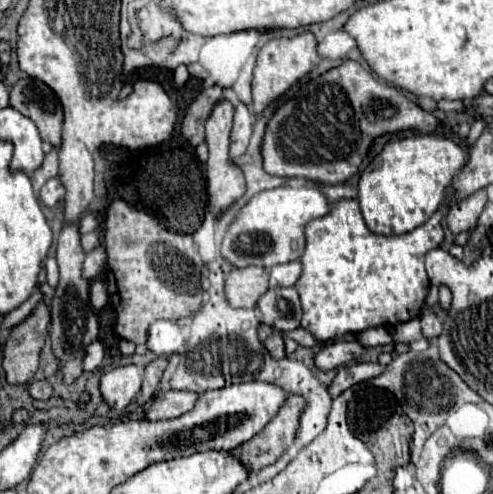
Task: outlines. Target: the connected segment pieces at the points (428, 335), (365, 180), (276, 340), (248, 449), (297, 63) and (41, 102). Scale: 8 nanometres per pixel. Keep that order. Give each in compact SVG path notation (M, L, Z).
M424 308L422 314L424 314L422 316L422 334L424 334L424 338L428 342L434 342L440 336L440 332L442 332L442 322L438 320L438 316L434 316L430 312L430 308Z
M412 134L412 136L388 142L384 150L368 164L368 168L362 172L358 182L358 190L360 190L358 202L360 202L360 210L362 210L366 226L380 236L400 236L424 224L444 202L444 194L452 186L452 180L462 168L464 160L466 160L464 148L436 134Z
M262 324L260 330L258 330L258 334L260 334L260 340L264 342L264 346L270 350L272 358L282 360L286 356L284 354L284 338L282 338L282 334L278 330L274 330L268 324Z
M290 394L288 402L280 408L280 414L276 414L276 418L266 428L260 434L256 434L256 438L236 448L244 450L244 462L252 466L252 472L274 464L284 454L284 450L290 448L290 444L296 438L304 408L306 400L298 394Z
M310 32L296 34L292 38L272 38L266 46L262 46L258 52L258 62L254 68L254 82L252 82L254 116L260 116L262 110L266 110L274 100L286 94L300 78L310 74L318 66L318 62L320 58L316 54L316 40Z
M18 80L10 90L10 106L28 116L40 130L44 142L60 148L64 112L58 96L40 80Z

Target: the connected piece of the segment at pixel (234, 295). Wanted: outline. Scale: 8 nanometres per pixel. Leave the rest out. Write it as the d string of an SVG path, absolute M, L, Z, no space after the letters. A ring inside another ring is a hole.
M248 266L248 268L236 268L228 274L226 282L226 294L232 306L240 308L256 308L258 300L262 294L268 292L268 270L258 268L258 266Z

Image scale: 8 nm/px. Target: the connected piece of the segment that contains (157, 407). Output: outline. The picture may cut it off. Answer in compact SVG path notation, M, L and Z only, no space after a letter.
M168 390L160 398L154 398L152 408L148 410L146 418L148 420L166 420L166 418L176 418L186 412L190 412L196 404L200 394L188 392L188 390Z

